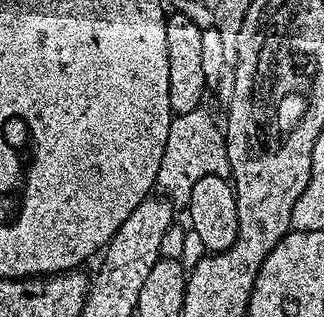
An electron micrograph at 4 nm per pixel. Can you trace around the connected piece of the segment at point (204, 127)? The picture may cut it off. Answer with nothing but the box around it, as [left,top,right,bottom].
[155,107,231,208]

